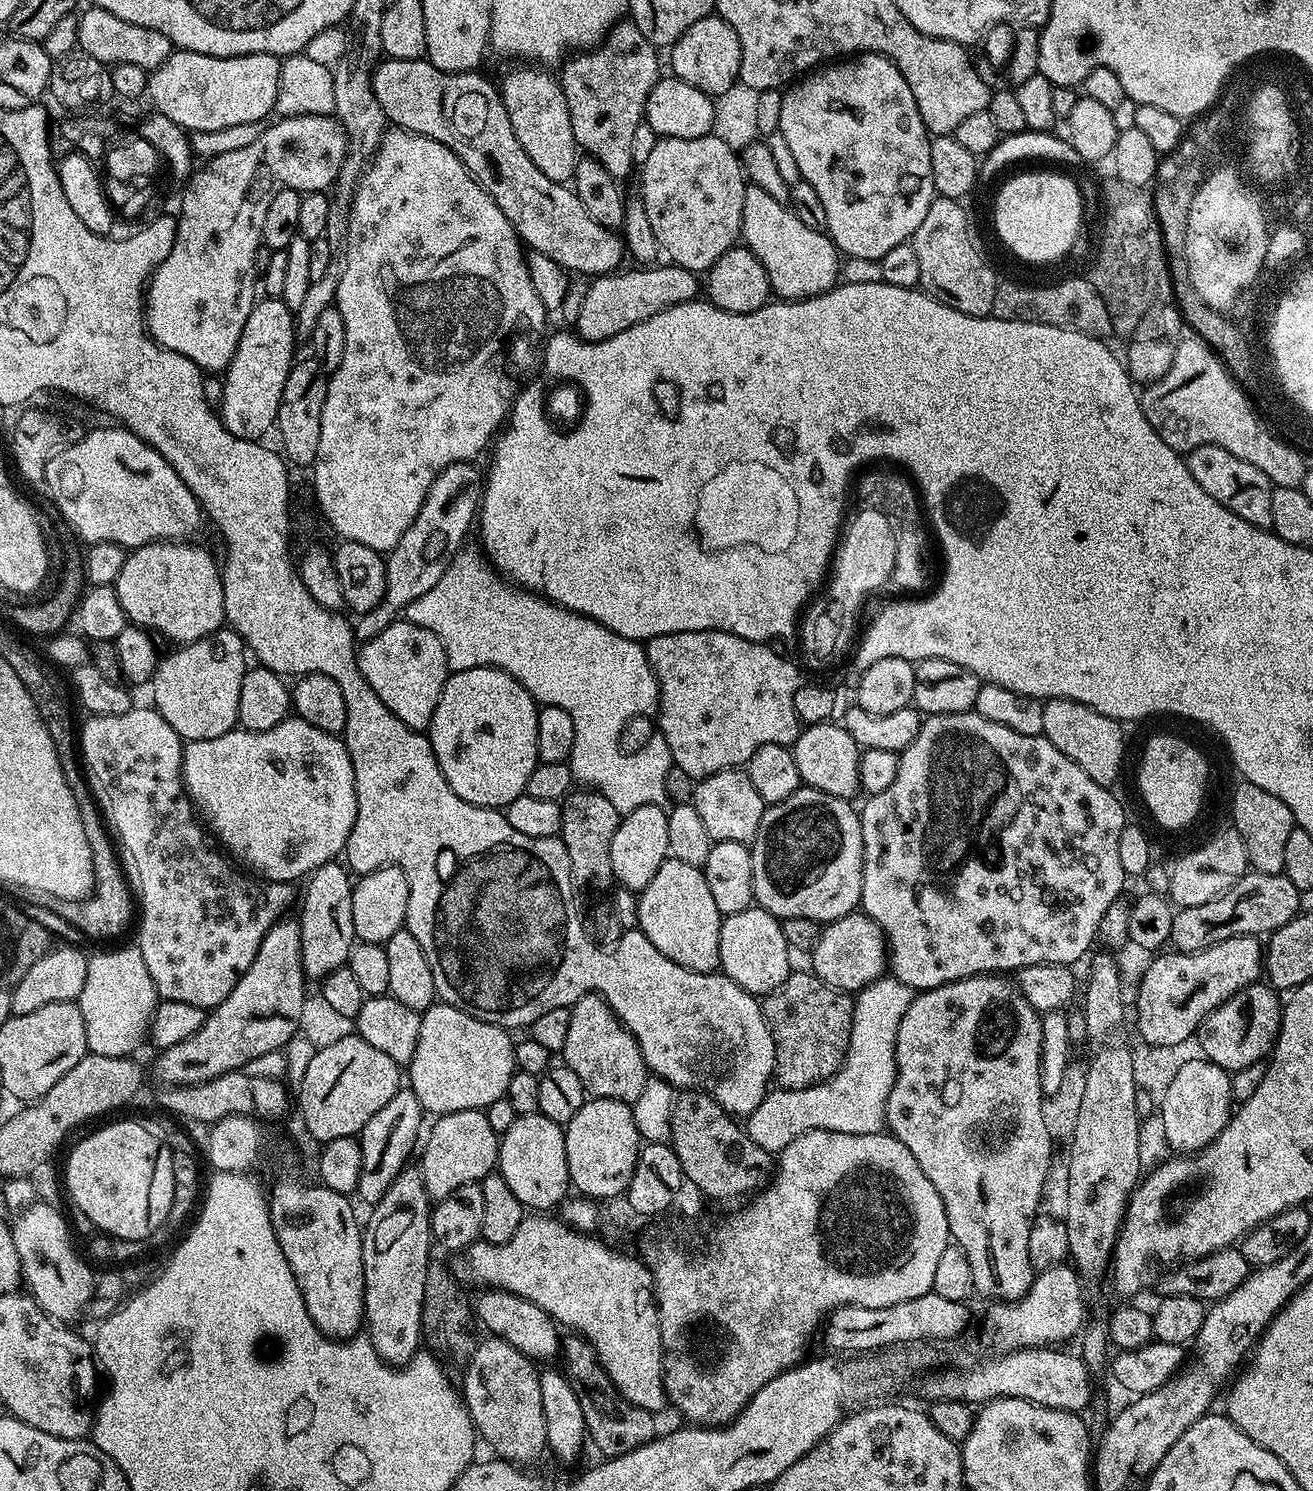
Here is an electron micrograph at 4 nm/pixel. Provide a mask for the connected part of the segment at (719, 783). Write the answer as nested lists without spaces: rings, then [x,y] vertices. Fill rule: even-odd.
[[[727,768],[725,772],[705,776],[703,780],[699,781],[694,788],[694,803],[698,815],[702,818],[702,823],[706,825],[706,834],[710,834],[713,842],[721,840],[722,842],[738,842],[739,844],[748,844],[755,840],[766,807],[758,790],[754,790],[754,785],[751,784],[747,771],[735,768]]]

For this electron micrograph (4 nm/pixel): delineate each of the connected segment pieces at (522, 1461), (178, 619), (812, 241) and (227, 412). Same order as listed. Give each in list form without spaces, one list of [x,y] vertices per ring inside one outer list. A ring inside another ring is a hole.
[[[488,1338],[488,1341],[477,1343],[472,1359],[466,1365],[468,1373],[464,1376],[462,1399],[471,1416],[475,1431],[481,1437],[488,1439],[495,1455],[501,1460],[507,1460],[517,1466],[528,1466],[531,1460],[545,1455],[548,1439],[542,1414],[542,1390],[540,1389],[540,1372],[537,1365],[528,1357],[522,1355],[514,1346],[502,1339]]]
[[[153,542],[150,544],[142,544],[138,548],[131,549],[124,557],[124,565],[118,574],[114,587],[118,594],[118,602],[122,604],[125,617],[127,617],[133,625],[139,626],[149,633],[155,634],[157,637],[160,635],[165,636],[168,640],[177,640],[175,643],[180,646],[191,644],[193,640],[200,640],[204,636],[210,636],[214,632],[221,631],[222,625],[225,623],[224,582],[221,569],[218,567],[218,560],[216,564],[215,558],[212,557],[206,549],[195,548],[192,542]]]
[[[749,183],[744,189],[740,236],[743,247],[749,248],[762,262],[772,292],[780,295],[777,297],[781,301],[820,296],[837,287],[841,279],[842,256],[831,236],[810,230],[785,201],[774,199],[759,184]]]
[[[280,298],[257,299],[250,318],[246,318],[246,326],[242,330],[242,338],[238,342],[236,353],[223,373],[222,399],[218,404],[218,415],[224,422],[225,430],[237,436],[239,440],[256,440],[263,432],[273,431],[276,415],[280,409],[282,390],[286,386],[288,372],[294,363],[292,351],[296,348],[296,340],[298,341],[298,333],[293,309],[285,306],[283,299]]]

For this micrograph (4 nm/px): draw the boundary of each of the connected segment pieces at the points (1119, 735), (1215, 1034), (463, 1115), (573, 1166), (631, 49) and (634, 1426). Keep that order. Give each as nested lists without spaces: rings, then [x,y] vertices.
[[[1049,700],[1042,710],[1042,726],[1044,736],[1055,746],[1070,762],[1074,762],[1094,782],[1105,786],[1112,783],[1120,776],[1120,763],[1124,760],[1124,732],[1121,721],[1111,720],[1073,700]]]
[[[1257,982],[1249,988],[1243,988],[1241,992],[1235,992],[1224,1004],[1219,1004],[1209,1014],[1198,1032],[1207,1059],[1229,1073],[1234,1073],[1251,1064],[1261,1063],[1271,1053],[1276,1043],[1276,1036],[1280,1032],[1282,1000],[1279,1000],[1275,995],[1279,996],[1267,983]]]
[[[471,1108],[451,1112],[435,1122],[424,1144],[424,1162],[420,1164],[424,1185],[433,1201],[446,1198],[458,1190],[458,1186],[483,1180],[498,1164],[498,1134],[490,1130],[490,1122],[483,1111]]]
[[[585,1099],[584,1105],[564,1128],[568,1179],[581,1197],[601,1202],[607,1196],[623,1197],[628,1191],[640,1157],[642,1137],[634,1126],[631,1107],[620,1100]]]
[[[617,22],[599,44],[573,55],[563,65],[564,73],[559,73],[577,145],[602,162],[611,176],[623,178],[632,168],[632,147],[640,124],[642,128],[644,103],[662,76],[656,52],[657,45],[651,44],[636,24]]]
[[[568,1334],[562,1340],[562,1360],[568,1363],[566,1372],[574,1381],[574,1387],[580,1393],[582,1402],[582,1418],[587,1439],[596,1443],[601,1457],[611,1458],[630,1454],[644,1444],[649,1444],[658,1435],[656,1429],[657,1417],[644,1408],[638,1408],[628,1403],[617,1392],[606,1370],[600,1365],[600,1360],[592,1345],[579,1334]]]

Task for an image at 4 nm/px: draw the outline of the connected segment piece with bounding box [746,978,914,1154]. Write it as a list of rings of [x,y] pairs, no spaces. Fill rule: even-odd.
[[[881,978],[875,980],[867,988],[855,993],[852,1005],[852,1037],[848,1043],[848,1055],[844,1064],[831,1078],[823,1084],[815,1084],[802,1090],[769,1091],[759,1106],[752,1111],[746,1120],[746,1131],[750,1139],[758,1146],[762,1146],[771,1154],[783,1152],[787,1144],[795,1136],[807,1132],[845,1132],[861,1136],[874,1134],[885,1127],[884,1107],[890,1098],[890,1090],[896,1081],[896,1035],[898,1026],[911,1006],[914,999],[914,990],[908,984],[895,978]]]

